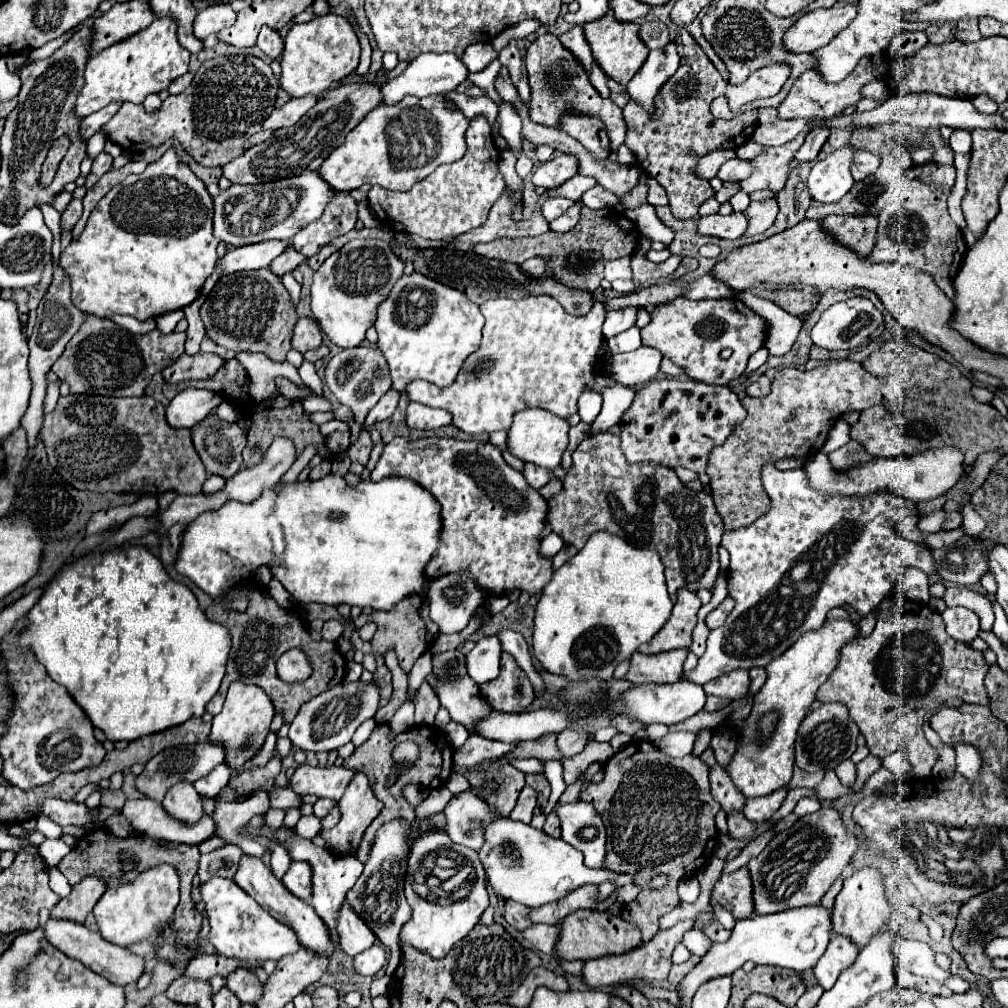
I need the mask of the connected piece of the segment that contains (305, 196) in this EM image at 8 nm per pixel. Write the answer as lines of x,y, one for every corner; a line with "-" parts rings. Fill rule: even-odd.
305,172
301,176
267,182
267,184
255,184
255,186
233,184
231,188
223,190
217,198
213,198
215,202
213,234
217,240
233,248
257,244
273,238
289,240
303,226
307,226
309,222
321,216
333,194
335,192
327,186
327,182
319,178
317,172

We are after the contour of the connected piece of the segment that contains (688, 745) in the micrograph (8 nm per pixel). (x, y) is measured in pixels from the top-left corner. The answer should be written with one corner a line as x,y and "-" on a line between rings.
671,732
667,736
663,736
659,742
655,742
655,746
669,756
687,756
693,750
693,744
697,740
697,732

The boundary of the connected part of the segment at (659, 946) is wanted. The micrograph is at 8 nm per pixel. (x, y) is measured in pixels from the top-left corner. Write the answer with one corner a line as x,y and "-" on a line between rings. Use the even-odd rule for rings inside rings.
681,920
677,922
671,930
665,932
657,932
657,936
643,944
641,948
635,948
627,954
619,954
619,956
603,956
603,958
595,958
595,960
587,960
583,964
581,970
581,980
591,986
591,988
601,988
601,986
615,986
615,984
623,984
627,980
633,978
643,978
643,980
665,980
669,976
671,970
671,952
673,948
683,942
683,934
687,930
691,930
691,926
695,924
695,920

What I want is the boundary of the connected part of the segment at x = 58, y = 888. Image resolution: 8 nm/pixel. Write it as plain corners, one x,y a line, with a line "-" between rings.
50,868
48,870
49,886
60,898
68,896
72,887
68,883
65,876
58,870
58,868

